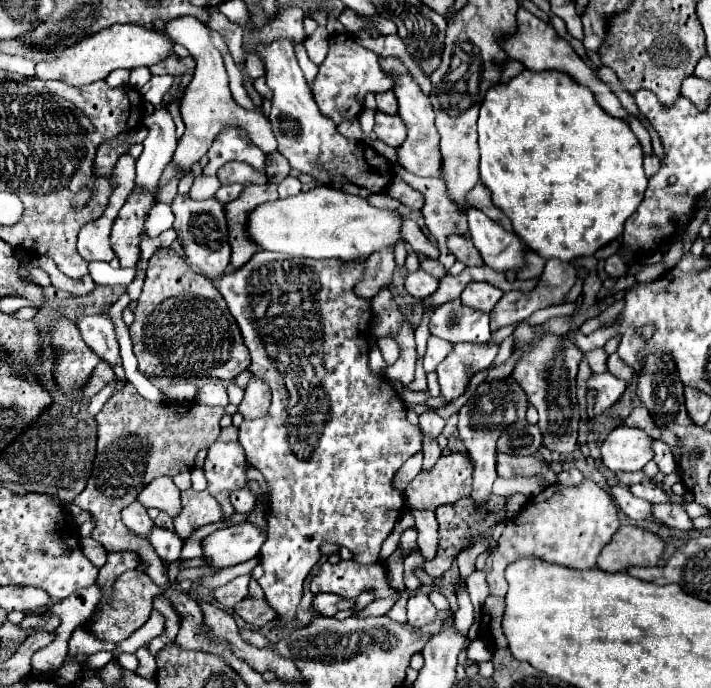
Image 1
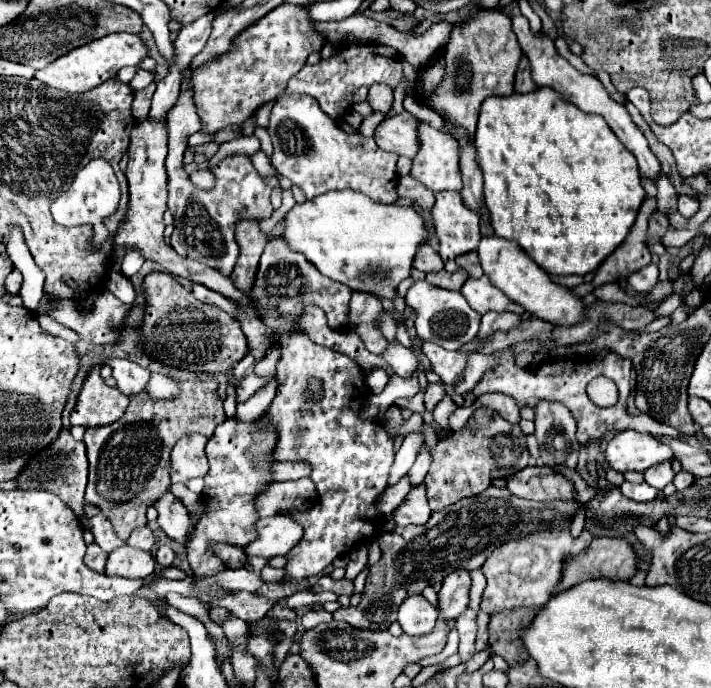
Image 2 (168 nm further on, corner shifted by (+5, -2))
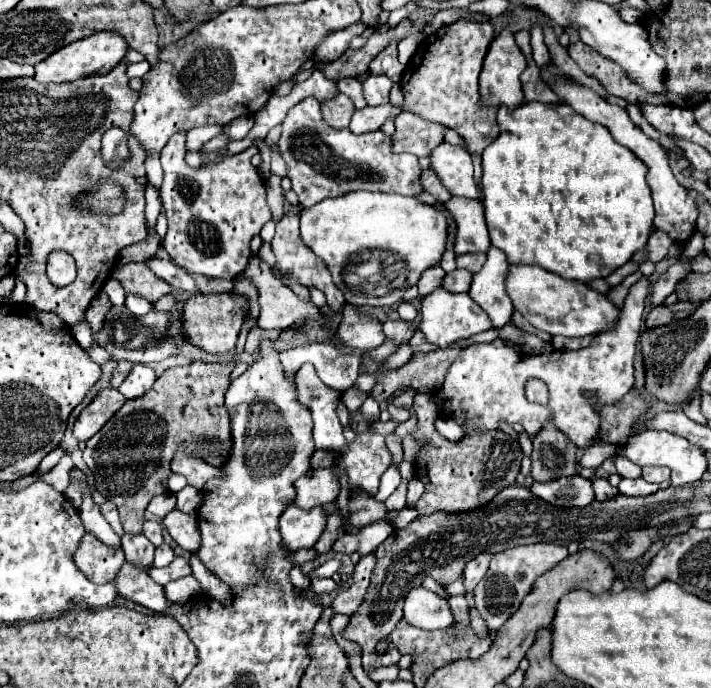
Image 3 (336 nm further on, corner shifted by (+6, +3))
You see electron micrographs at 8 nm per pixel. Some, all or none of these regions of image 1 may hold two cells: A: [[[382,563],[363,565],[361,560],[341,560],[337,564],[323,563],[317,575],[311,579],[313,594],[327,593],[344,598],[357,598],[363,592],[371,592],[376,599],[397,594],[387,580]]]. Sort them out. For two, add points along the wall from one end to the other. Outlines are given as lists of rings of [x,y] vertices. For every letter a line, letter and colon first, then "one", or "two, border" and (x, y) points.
A: one

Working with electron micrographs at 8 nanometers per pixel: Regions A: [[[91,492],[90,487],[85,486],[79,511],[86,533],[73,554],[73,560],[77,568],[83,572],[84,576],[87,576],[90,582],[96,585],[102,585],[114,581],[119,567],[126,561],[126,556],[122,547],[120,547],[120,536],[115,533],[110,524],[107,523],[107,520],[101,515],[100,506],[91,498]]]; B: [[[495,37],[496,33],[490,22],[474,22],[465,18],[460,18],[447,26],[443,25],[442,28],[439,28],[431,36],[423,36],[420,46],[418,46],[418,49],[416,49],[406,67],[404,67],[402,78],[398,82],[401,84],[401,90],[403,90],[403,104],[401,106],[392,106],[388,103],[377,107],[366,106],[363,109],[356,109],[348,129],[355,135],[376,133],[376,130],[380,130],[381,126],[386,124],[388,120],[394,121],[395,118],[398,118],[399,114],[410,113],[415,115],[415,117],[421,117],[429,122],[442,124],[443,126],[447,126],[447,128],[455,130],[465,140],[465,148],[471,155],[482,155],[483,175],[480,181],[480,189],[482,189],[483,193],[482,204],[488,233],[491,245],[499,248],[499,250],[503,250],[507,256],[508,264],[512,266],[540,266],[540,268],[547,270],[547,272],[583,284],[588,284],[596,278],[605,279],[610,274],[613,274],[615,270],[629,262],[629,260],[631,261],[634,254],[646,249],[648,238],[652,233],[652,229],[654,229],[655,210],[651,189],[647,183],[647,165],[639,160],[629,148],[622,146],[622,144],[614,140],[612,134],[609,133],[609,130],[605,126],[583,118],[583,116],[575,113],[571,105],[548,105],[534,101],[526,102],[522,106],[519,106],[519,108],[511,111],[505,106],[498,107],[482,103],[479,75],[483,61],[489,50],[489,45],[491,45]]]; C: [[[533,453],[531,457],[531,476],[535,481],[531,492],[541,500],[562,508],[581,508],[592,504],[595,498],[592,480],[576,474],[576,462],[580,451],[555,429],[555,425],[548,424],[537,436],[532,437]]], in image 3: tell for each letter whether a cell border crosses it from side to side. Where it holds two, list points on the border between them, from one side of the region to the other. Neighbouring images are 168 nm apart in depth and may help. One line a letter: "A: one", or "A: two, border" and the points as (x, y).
A: two, border (86, 532), (92, 533), (105, 543), (119, 547)
B: two, border (499, 107), (496, 114), (499, 129), (498, 135), (482, 150), (482, 154)
C: two, border (573, 475), (545, 482), (535, 482)

